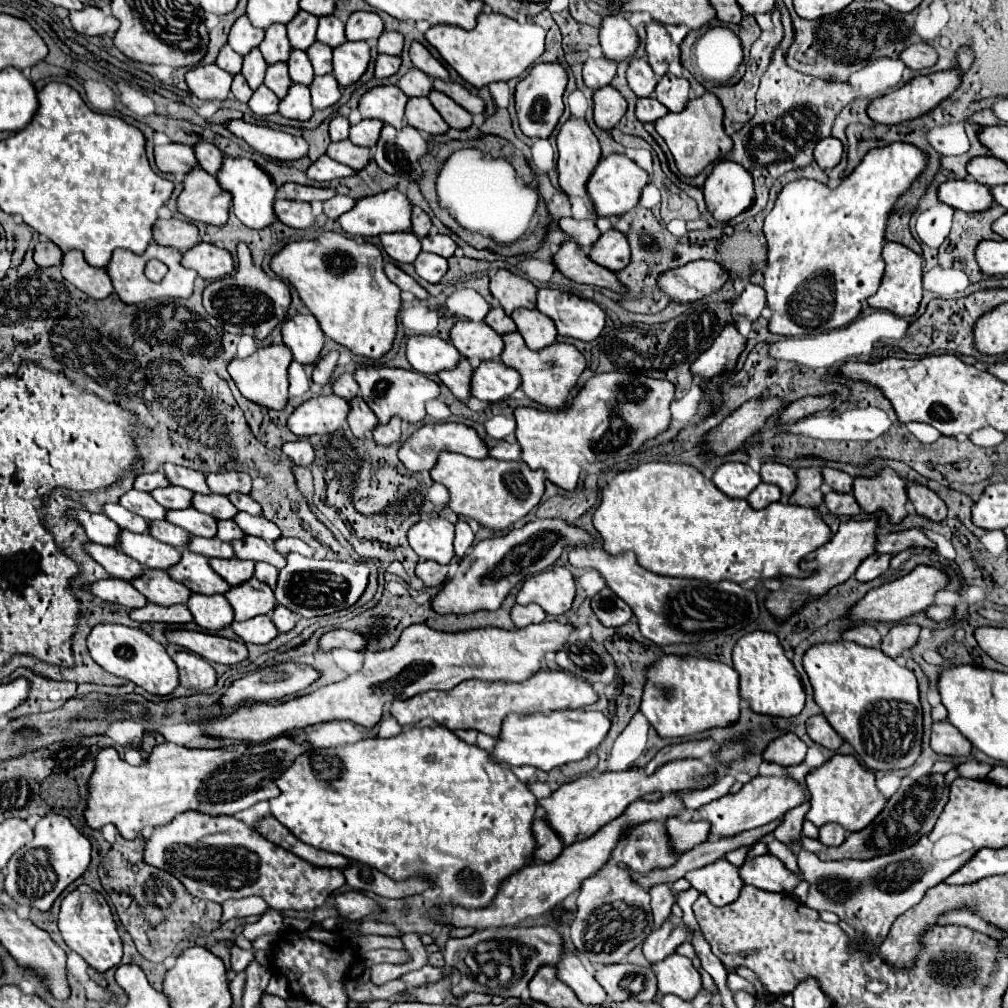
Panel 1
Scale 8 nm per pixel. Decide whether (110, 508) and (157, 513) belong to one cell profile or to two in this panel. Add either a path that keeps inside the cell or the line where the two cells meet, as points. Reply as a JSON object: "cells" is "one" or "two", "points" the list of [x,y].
{"cells":"two","points":[[119,504],[121,504],[125,509],[131,511],[131,513],[135,513],[135,515],[140,515],[141,517],[144,517],[149,522]]}

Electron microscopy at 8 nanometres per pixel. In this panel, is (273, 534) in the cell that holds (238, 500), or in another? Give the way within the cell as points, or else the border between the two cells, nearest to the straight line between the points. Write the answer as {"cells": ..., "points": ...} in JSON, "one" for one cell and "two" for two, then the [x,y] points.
{"cells":"two","points":[[240,512],[244,511],[245,513],[249,513],[249,515],[252,516],[262,515]]}

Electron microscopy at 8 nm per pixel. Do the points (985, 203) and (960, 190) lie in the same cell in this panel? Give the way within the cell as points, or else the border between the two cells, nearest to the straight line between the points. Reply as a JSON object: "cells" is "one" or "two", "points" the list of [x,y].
{"cells":"one","points":[[973,196]]}

